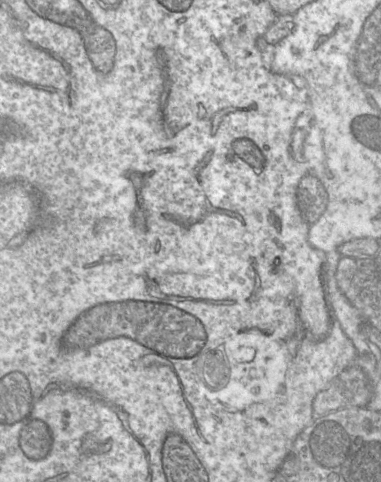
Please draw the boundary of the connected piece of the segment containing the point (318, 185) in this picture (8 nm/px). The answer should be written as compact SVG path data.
M313 174L305 175L298 185L298 204L309 224L315 223L327 207L328 195L323 183Z

